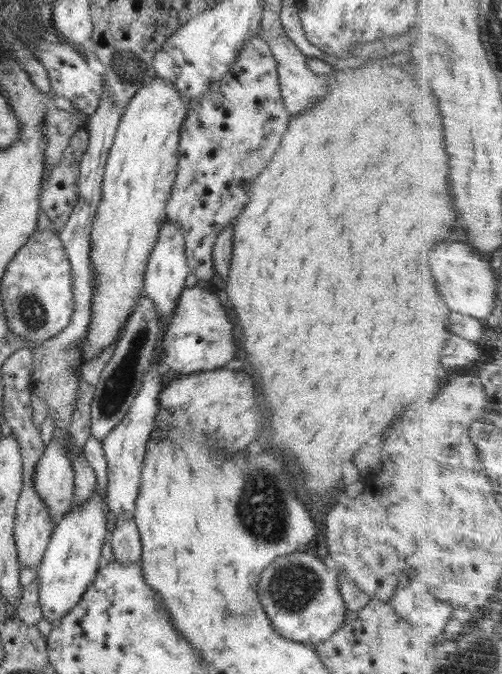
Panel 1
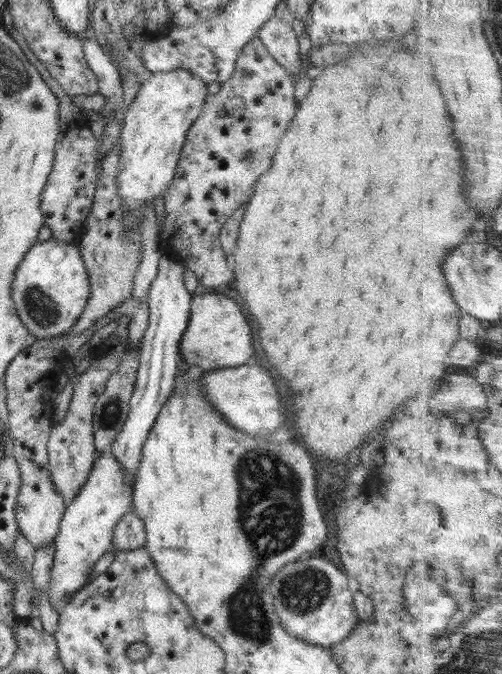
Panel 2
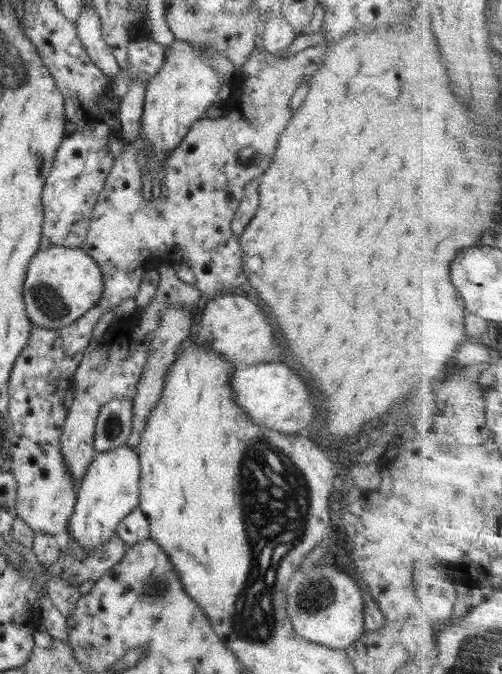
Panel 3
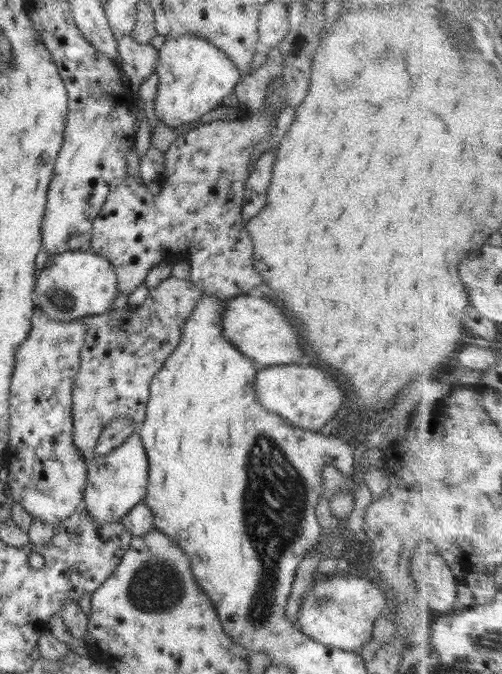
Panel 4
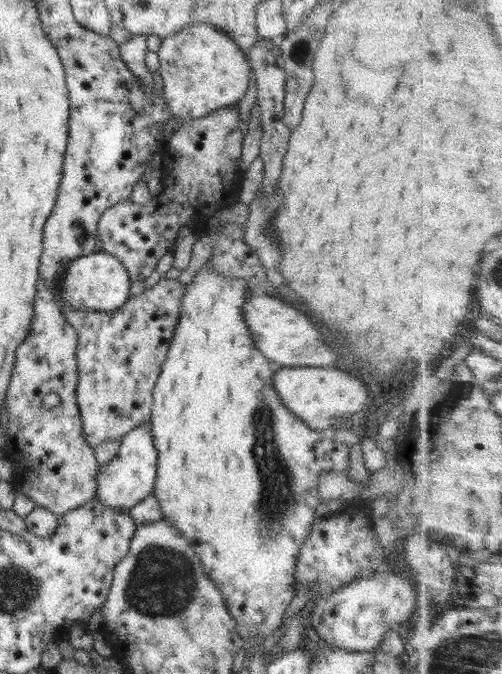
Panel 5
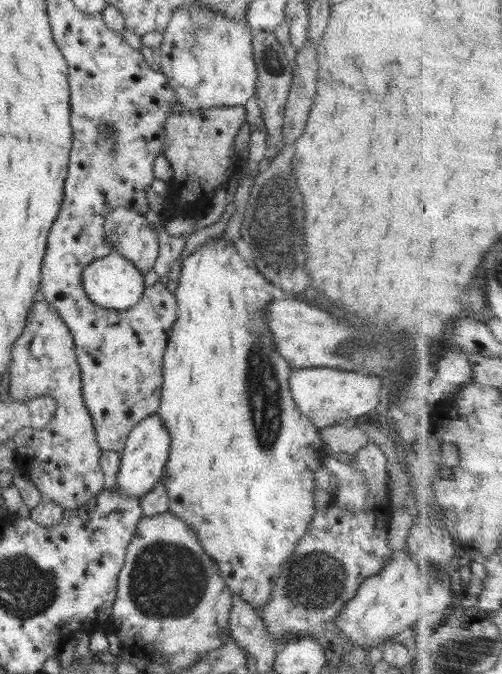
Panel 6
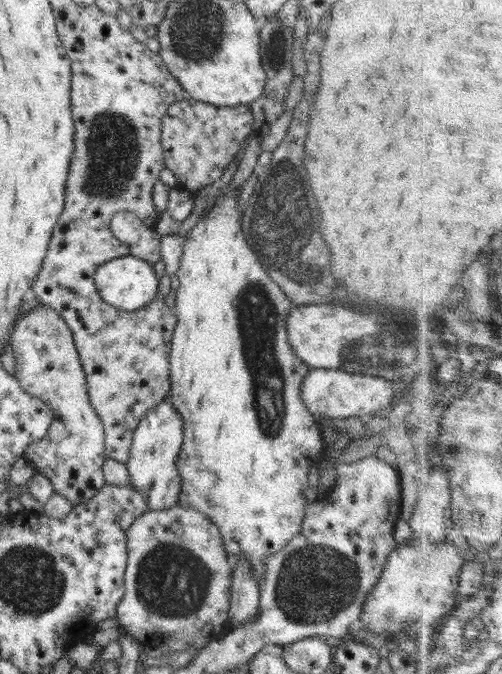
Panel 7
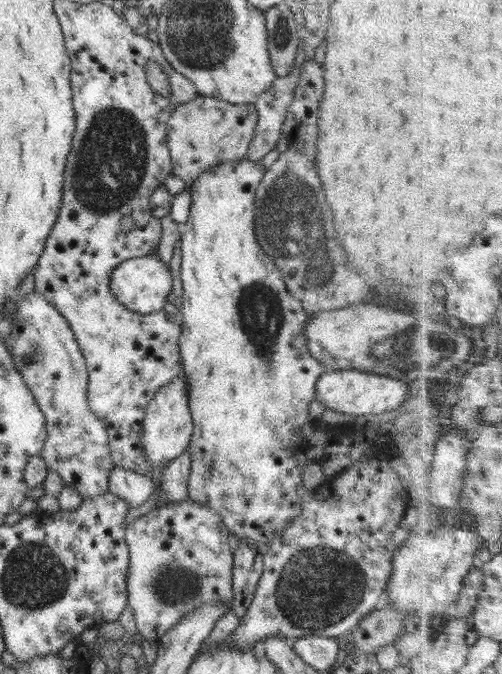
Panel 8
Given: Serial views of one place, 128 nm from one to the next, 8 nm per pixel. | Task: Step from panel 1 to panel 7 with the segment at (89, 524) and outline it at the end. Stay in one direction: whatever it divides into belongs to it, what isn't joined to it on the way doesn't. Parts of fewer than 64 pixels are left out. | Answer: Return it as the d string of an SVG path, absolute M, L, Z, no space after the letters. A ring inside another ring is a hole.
M166 396L158 405L152 407L140 419L137 429L134 430L130 458L126 462L128 473L130 473L130 484L138 492L146 493L154 479L168 467L176 463L176 458L182 448L184 440L184 419L174 409L170 397Z

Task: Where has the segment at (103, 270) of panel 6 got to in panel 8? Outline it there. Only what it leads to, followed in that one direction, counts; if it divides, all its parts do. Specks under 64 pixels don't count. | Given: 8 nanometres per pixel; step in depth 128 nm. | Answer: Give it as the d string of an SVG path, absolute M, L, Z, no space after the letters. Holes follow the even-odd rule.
M155 253L128 258L128 260L120 262L110 274L110 290L116 295L116 299L128 309L140 314L150 314L162 310L172 288L174 286L170 267Z

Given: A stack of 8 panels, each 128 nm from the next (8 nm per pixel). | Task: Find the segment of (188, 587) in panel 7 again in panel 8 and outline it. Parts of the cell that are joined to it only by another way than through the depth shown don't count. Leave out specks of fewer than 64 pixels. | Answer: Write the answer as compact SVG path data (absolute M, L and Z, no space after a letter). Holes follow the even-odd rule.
M190 500L172 502L130 521L125 530L129 546L127 570L127 605L132 608L137 632L146 641L159 643L186 614L204 604L223 600L227 606L233 600L233 546L232 534L224 525L220 514Z

